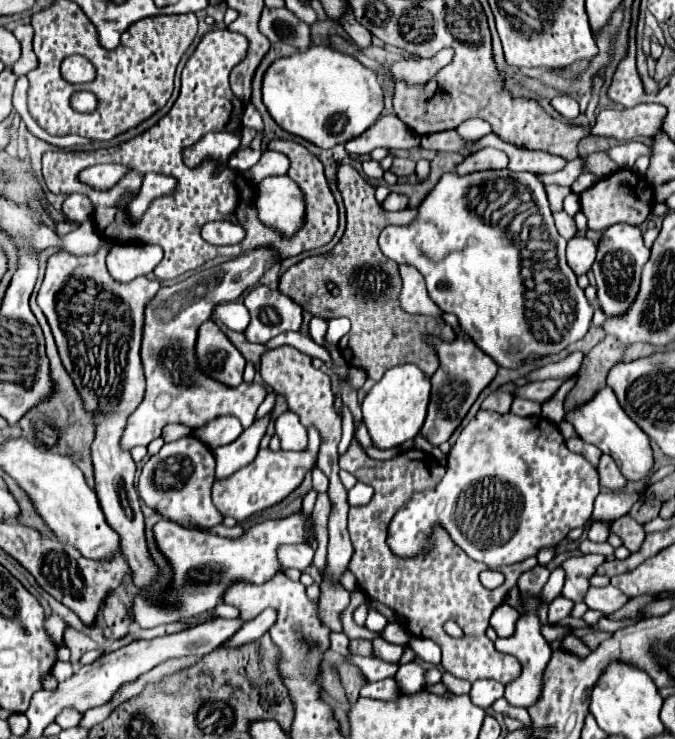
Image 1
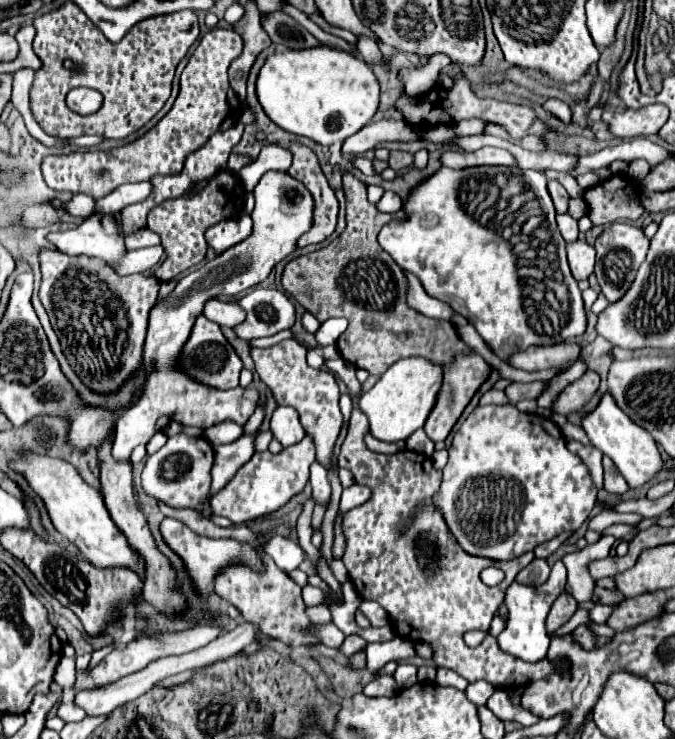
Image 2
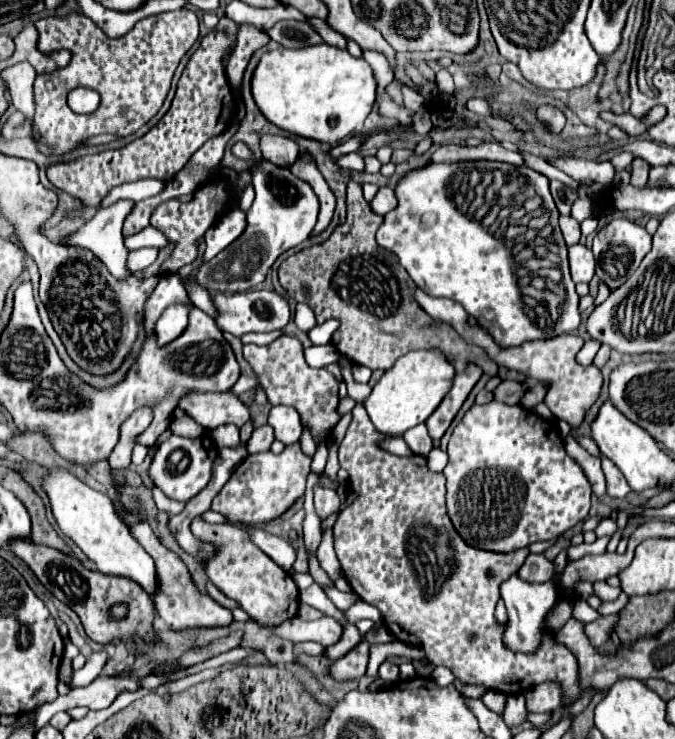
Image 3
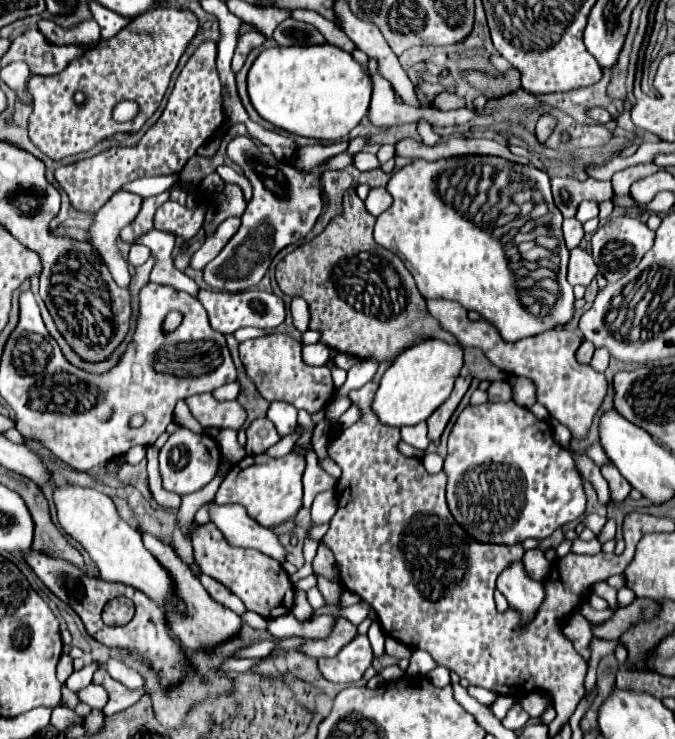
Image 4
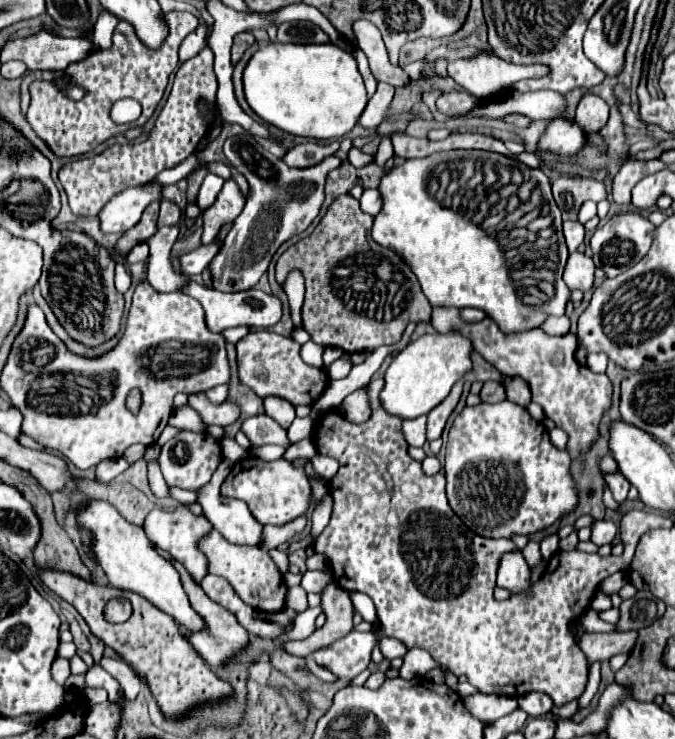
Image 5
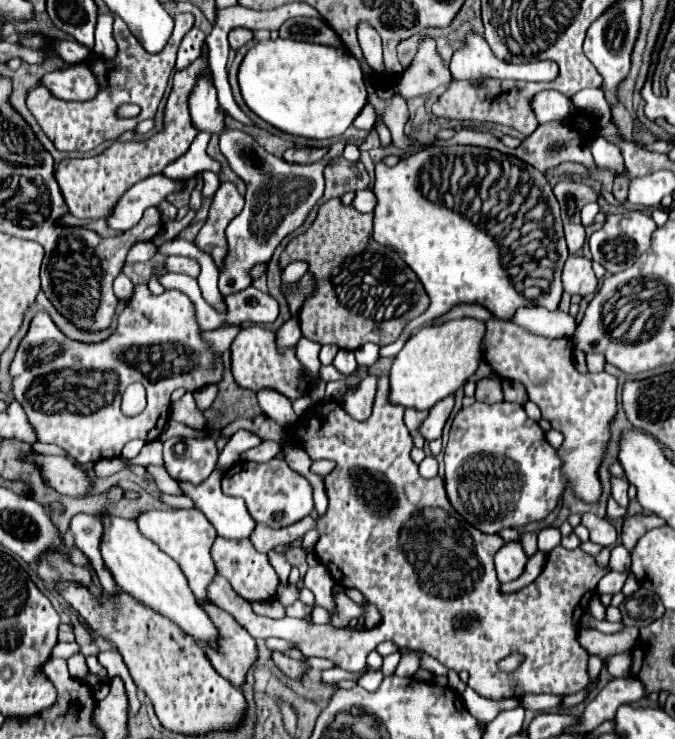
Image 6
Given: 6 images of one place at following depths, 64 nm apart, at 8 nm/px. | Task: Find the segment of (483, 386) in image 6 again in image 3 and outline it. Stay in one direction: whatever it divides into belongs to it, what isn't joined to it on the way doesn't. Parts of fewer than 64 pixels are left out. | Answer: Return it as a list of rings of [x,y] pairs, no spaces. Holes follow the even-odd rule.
[[[504,380],[504,382],[494,390],[494,394],[496,394],[496,400],[514,406],[514,404],[520,404],[520,400],[522,400],[524,394],[526,394],[526,390],[528,390],[528,386],[522,384],[522,382]]]

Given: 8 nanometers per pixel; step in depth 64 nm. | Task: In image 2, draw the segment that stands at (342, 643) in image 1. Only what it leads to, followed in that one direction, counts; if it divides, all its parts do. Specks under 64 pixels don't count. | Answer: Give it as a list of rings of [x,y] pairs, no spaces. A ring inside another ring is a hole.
[[[324,624],[324,626],[314,626],[310,628],[310,632],[314,632],[314,636],[318,636],[322,640],[322,644],[338,650],[344,642],[344,632],[336,628],[336,624]]]

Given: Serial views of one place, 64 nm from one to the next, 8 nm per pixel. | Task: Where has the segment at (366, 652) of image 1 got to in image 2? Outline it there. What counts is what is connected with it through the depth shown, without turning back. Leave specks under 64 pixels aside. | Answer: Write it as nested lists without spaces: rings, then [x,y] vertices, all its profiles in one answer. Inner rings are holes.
[[[350,636],[350,638],[346,638],[344,640],[344,646],[342,646],[342,654],[344,656],[354,656],[356,652],[362,652],[362,650],[366,650],[366,640],[362,640],[360,636]]]

